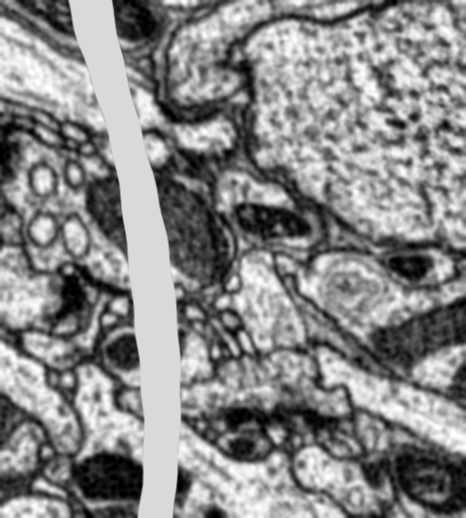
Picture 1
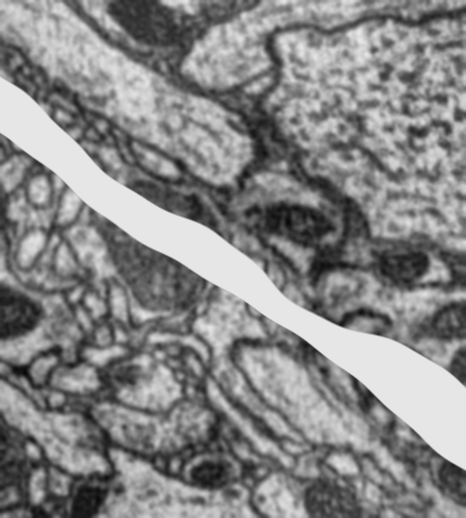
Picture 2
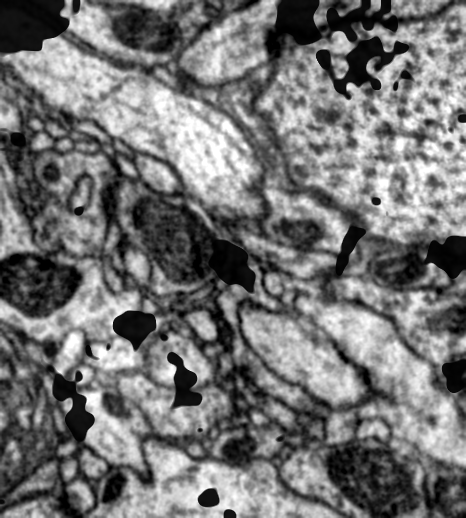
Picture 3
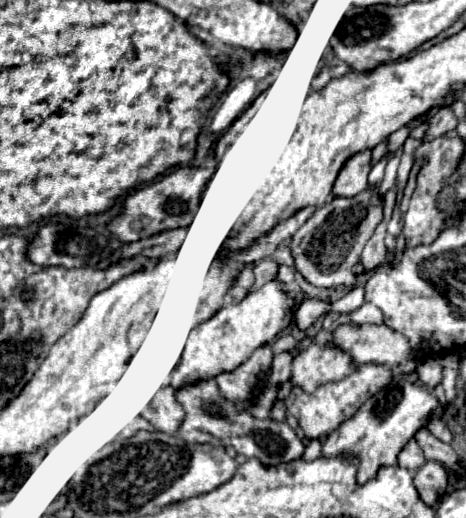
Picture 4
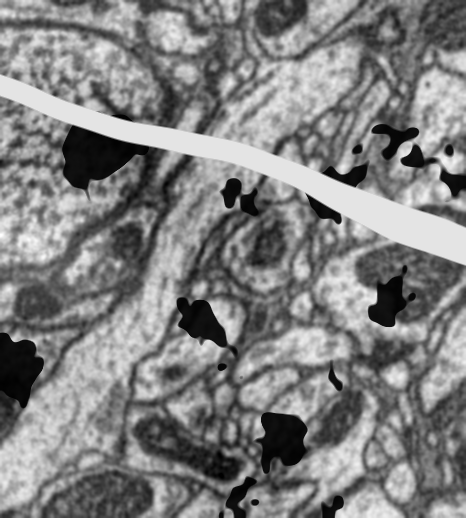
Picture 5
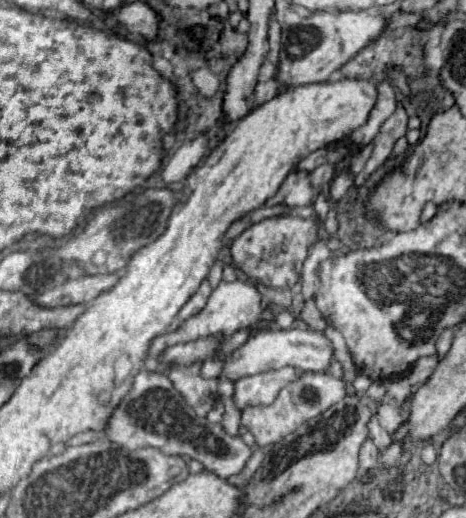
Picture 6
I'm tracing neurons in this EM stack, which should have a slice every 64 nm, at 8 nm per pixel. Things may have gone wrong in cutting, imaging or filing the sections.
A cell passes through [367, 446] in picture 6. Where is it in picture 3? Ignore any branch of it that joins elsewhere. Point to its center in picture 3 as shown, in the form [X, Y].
[93, 468]

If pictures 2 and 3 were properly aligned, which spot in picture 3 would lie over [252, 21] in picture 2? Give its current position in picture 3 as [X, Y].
[239, 17]

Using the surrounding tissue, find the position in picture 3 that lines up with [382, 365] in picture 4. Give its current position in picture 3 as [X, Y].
[125, 373]

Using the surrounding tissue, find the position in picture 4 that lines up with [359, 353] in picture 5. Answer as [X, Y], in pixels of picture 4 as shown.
[402, 354]

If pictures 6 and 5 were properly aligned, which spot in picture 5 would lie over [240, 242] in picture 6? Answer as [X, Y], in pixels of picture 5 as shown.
[224, 250]

